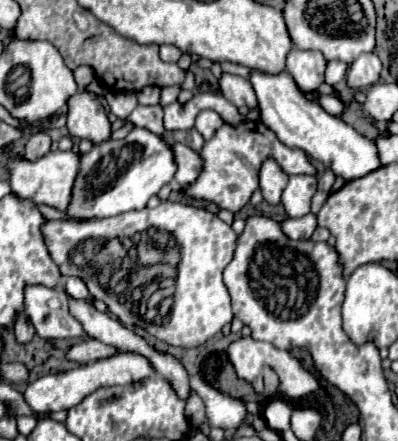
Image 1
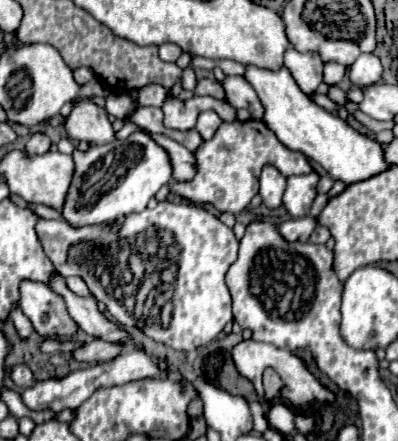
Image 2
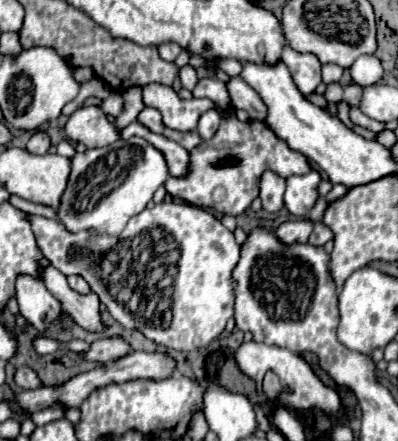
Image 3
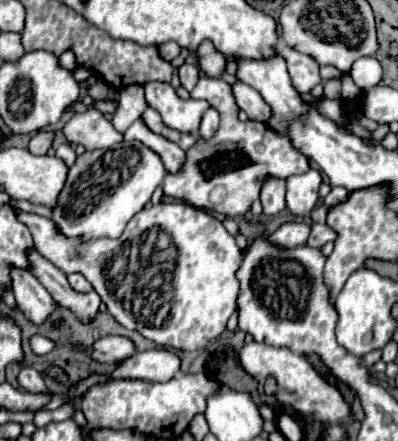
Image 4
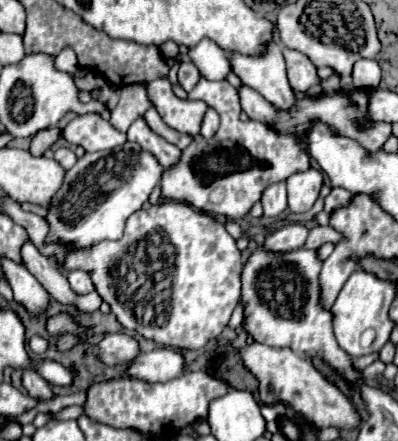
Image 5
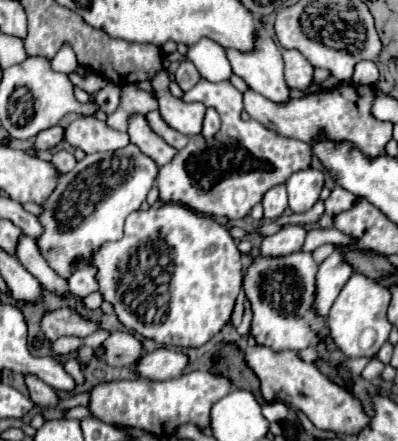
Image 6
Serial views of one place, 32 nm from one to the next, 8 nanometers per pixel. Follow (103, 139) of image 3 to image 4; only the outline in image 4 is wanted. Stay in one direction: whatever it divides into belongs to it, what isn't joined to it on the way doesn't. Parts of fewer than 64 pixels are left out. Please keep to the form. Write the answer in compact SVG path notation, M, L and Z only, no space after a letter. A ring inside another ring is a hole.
M98 110L76 114L62 132L70 144L82 144L86 150L112 148L124 140L124 136L114 130Z

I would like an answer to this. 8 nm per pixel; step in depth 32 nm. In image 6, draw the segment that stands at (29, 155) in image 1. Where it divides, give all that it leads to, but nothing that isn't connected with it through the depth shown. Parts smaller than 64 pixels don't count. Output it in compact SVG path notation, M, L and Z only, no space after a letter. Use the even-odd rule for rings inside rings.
M52 126L52 128L48 128L48 130L44 130L44 132L40 132L40 134L36 136L34 148L36 148L36 150L50 150L50 148L54 148L62 138L64 138L64 128L62 128L62 126Z

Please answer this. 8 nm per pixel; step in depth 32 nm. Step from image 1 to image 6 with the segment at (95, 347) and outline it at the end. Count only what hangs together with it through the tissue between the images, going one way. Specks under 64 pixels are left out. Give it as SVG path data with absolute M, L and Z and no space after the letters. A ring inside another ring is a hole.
M114 332L104 342L104 348L106 348L104 362L108 366L116 366L116 368L136 366L140 356L144 354L142 342L134 334L130 334L130 332Z

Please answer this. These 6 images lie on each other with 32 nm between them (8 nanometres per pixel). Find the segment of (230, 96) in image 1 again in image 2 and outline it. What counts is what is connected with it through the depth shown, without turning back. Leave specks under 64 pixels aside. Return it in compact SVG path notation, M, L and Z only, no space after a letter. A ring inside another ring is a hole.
M226 76L226 80L222 84L224 84L224 90L226 90L226 100L236 110L246 108L254 120L262 120L264 106L260 102L260 98L256 96L254 88L242 76Z

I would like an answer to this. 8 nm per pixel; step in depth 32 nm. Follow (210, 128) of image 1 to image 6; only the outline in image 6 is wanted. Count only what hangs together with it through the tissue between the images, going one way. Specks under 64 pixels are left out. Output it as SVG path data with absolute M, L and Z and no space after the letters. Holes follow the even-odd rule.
M208 108L208 110L206 110L206 116L204 116L202 136L204 136L206 140L210 140L210 138L218 132L218 128L220 128L220 116L218 116L218 112L216 112L214 108Z

